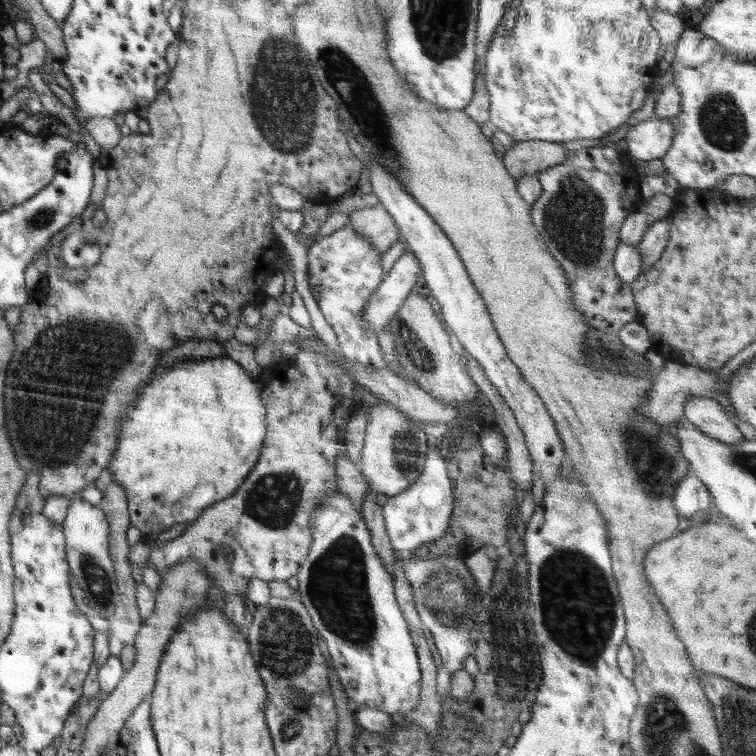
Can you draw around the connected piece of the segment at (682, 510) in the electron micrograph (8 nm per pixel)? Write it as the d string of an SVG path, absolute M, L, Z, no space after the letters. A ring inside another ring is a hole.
M688 474L678 482L672 498L674 507L678 509L680 516L687 518L700 512L713 508L712 497L708 487L694 474Z

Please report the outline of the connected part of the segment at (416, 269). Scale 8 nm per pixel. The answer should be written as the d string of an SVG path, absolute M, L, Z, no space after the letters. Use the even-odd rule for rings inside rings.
M412 250L404 251L402 256L384 275L382 283L367 301L362 318L368 322L368 330L372 336L394 320L398 309L421 282L421 267Z

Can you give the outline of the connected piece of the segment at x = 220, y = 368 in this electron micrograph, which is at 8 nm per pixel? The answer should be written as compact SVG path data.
M226 355L174 362L154 374L128 420L120 426L119 448L105 477L116 479L124 487L130 524L144 537L159 535L174 524L191 523L208 507L232 496L260 458L267 432L266 408L256 378Z

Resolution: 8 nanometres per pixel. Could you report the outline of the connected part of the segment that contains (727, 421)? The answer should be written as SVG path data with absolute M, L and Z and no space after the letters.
M704 396L688 398L682 416L683 420L713 440L724 444L738 444L745 441L742 432L716 399Z

